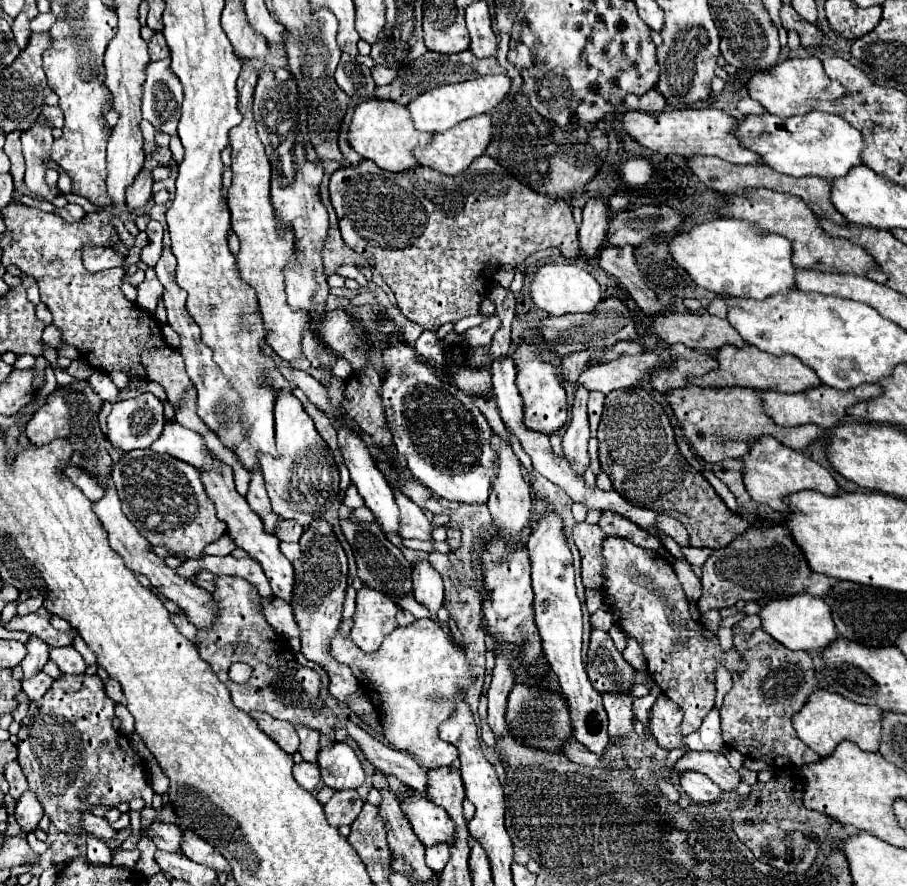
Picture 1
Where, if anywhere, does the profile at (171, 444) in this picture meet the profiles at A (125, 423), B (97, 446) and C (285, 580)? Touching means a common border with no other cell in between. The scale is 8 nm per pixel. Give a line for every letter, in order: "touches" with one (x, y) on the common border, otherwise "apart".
A: touches (159, 434)
B: apart
C: touches (207, 467)

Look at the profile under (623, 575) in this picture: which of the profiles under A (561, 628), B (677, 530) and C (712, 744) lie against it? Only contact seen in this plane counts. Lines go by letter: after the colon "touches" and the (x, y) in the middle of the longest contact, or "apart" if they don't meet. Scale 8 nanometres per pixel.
A: apart
B: apart
C: touches (701, 723)

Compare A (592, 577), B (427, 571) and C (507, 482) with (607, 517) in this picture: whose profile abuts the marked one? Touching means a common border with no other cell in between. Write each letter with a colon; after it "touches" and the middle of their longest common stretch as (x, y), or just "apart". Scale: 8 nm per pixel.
A: touches (602, 530)
B: apart
C: apart

